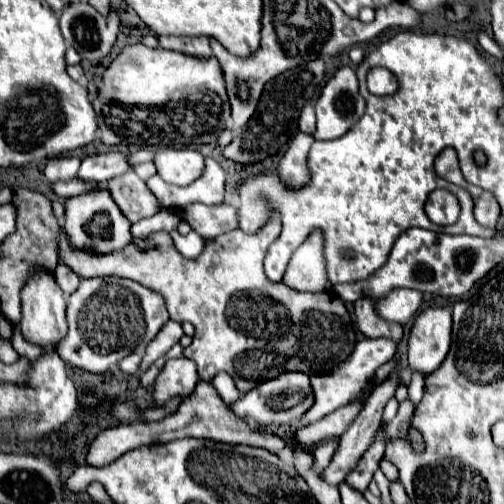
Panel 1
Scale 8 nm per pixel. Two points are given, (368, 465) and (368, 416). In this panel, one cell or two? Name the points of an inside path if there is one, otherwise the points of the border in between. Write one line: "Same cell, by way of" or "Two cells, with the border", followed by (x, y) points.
Two cells, with the border (345, 482), (350, 470), (353, 470), (354, 466), (358, 465), (358, 462), (362, 459), (362, 454), (369, 450), (379, 427), (383, 425)

